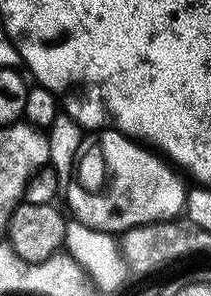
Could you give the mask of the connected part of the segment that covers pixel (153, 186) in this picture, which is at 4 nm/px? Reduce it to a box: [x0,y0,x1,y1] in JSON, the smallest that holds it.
[64,128,187,236]

